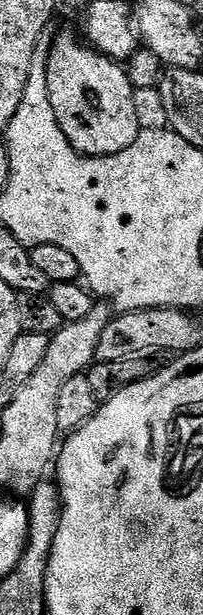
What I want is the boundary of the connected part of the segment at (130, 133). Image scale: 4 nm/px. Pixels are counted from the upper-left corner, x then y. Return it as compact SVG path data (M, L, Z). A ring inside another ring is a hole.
M63 33L54 38L47 64L49 99L53 103L53 115L57 115L61 131L65 131L65 139L69 139L77 152L84 153L86 157L108 157L117 151L125 151L139 134L140 127L133 108L135 89L127 78L126 68L120 62L104 57L80 38L79 41L71 33Z

